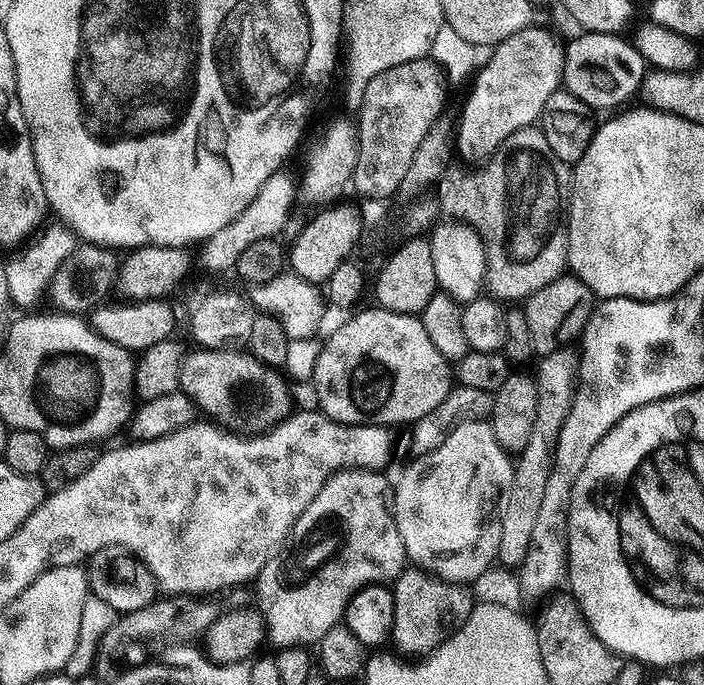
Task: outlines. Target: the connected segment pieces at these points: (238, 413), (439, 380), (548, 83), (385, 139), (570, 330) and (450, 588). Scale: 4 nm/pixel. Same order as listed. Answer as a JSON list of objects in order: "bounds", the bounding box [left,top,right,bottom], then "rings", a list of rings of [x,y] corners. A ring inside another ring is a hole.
[{"bounds":[179,350,292,434],"rings":[[[244,350],[195,351],[189,351],[180,361],[179,391],[187,394],[197,409],[217,425],[237,434],[259,434],[292,415],[289,381],[275,369],[266,367]]]},{"bounds":[310,306,454,426],"rings":[[[379,306],[371,307],[365,312],[357,311],[353,320],[342,325],[328,341],[323,341],[318,354],[318,366],[314,366],[310,381],[311,387],[316,387],[319,411],[334,422],[343,424],[412,426],[434,411],[450,394],[454,387],[453,365],[442,354],[438,354],[434,342],[430,342],[422,322],[416,316],[398,314]]]},{"bounds":[454,26,564,161],"rings":[[[531,26],[506,38],[492,49],[490,62],[482,66],[471,81],[472,89],[464,100],[464,109],[458,116],[458,127],[454,132],[454,144],[458,156],[464,160],[487,161],[514,134],[523,128],[531,128],[539,121],[546,106],[546,98],[561,87],[563,81],[564,48],[550,33],[539,26]]]},{"bounds":[351,58,446,202],"rings":[[[428,58],[390,66],[378,78],[370,78],[358,113],[357,164],[351,183],[362,197],[379,202],[386,201],[387,196],[395,197],[406,170],[410,170],[414,153],[422,138],[426,138],[426,130],[445,111],[444,88],[446,81],[440,69]]]},{"bounds":[522,274,594,357],"rings":[[[565,274],[559,276],[554,282],[550,282],[550,286],[542,286],[542,290],[538,290],[533,296],[523,301],[522,307],[526,314],[526,322],[530,326],[532,351],[537,357],[542,357],[554,354],[559,351],[560,348],[567,348],[575,345],[577,341],[579,341],[580,337],[584,335],[584,327],[592,313],[594,297],[592,291],[590,291],[578,277]]]},{"bounds":[390,566,474,654],"rings":[[[415,566],[405,567],[404,571],[400,573],[399,578],[391,585],[392,597],[394,598],[394,622],[392,623],[392,635],[390,637],[391,643],[396,643],[398,647],[401,648],[399,651],[401,653],[404,652],[420,652],[416,654],[427,654],[429,652],[433,652],[439,644],[442,642],[446,642],[452,635],[455,634],[456,631],[459,630],[461,626],[466,622],[466,618],[470,618],[470,614],[472,613],[474,607],[474,599],[472,600],[472,596],[467,591],[469,590],[463,584],[455,584],[454,582],[450,582],[449,580],[444,580],[440,576],[434,576],[430,572],[425,572],[424,569],[418,568]]]}]

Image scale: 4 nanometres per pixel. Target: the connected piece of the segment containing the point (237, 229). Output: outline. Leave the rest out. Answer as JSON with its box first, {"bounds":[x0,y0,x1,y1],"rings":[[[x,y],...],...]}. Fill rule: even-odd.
{"bounds":[203,170,298,272],"rings":[[[288,170],[275,172],[266,182],[262,182],[262,190],[254,194],[254,202],[234,218],[234,222],[226,222],[218,234],[203,241],[204,248],[204,268],[208,272],[229,272],[235,269],[238,257],[252,245],[253,242],[262,242],[279,237],[286,226],[287,218],[294,211],[297,196],[298,200],[298,180],[288,173]]]}

